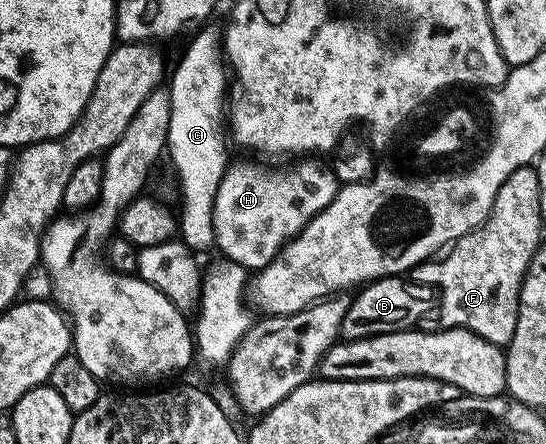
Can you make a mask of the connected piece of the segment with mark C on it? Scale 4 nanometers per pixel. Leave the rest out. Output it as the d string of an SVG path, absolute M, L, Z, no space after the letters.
M213 23L202 25L195 32L197 34L184 50L172 76L170 73L168 84L170 78L171 82L167 91L170 116L165 152L174 165L181 192L182 210L179 210L177 232L184 245L195 254L214 249L213 201L229 165L225 146L225 111L229 80L222 52L222 27Z

